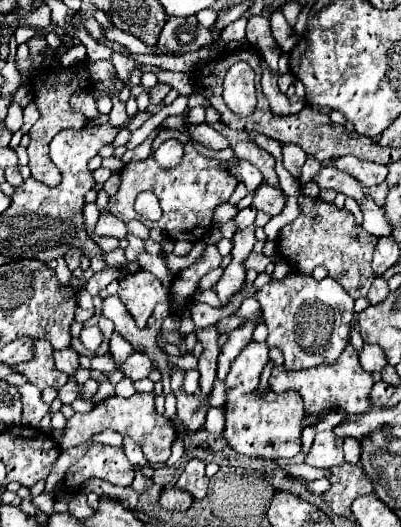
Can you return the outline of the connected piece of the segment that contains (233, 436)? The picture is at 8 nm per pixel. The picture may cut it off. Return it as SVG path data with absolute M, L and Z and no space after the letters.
M247 344L229 368L225 378L227 402L225 402L225 440L227 444L245 456L257 456L265 460L293 458L301 448L303 432L303 400L297 392L259 392L261 366L269 362L267 344Z

